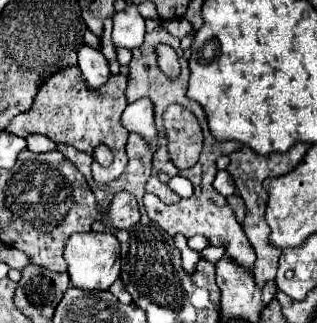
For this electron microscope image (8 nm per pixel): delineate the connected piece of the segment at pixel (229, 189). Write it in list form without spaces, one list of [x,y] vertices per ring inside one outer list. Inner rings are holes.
[[[220,170],[220,172],[216,174],[214,188],[216,188],[222,196],[232,196],[232,194],[236,192],[236,184],[234,184],[232,176],[230,176],[226,170]]]

